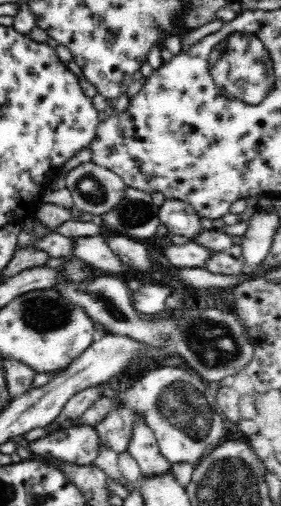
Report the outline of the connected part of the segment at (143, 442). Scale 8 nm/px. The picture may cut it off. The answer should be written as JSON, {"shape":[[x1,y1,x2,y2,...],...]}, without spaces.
{"shape":[[136,417,132,433,127,451,139,464,141,476,155,478,164,474,173,475,173,465,160,453,155,433,142,418]]}

